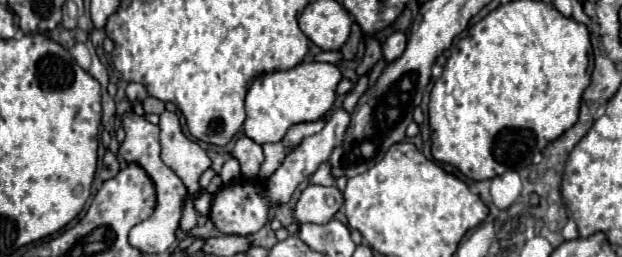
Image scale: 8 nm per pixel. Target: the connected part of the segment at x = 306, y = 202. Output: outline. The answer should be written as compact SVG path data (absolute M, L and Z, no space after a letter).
M308 185L296 207L294 207L294 217L298 223L328 223L332 219L332 197L334 197L334 213L342 205L342 193L338 187L320 187L320 185Z

